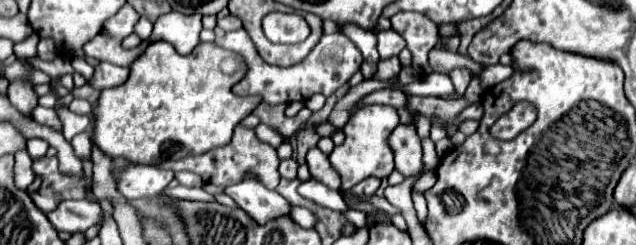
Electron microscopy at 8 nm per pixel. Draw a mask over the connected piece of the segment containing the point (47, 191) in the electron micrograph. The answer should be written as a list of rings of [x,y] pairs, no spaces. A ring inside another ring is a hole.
[[[58,156],[33,160],[32,168],[42,184],[40,188],[30,194],[36,206],[40,206],[42,212],[54,210],[60,202],[64,200],[82,200],[86,198],[88,190],[94,186],[94,182],[88,176],[74,176],[74,174],[64,174],[58,168]]]

